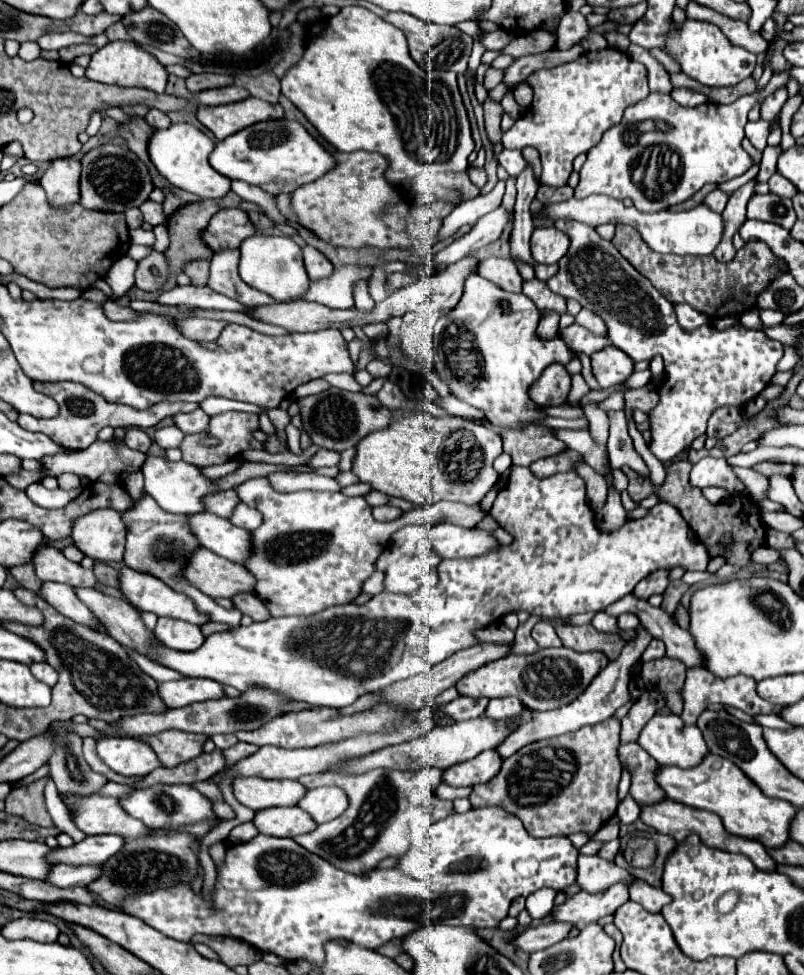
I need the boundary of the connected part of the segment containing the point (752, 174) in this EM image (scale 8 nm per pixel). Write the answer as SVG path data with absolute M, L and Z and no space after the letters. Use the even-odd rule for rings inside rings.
M760 164L753 165L753 167L751 167L747 172L745 172L745 174L742 174L741 176L731 179L725 183L719 184L717 188L723 190L723 192L725 192L726 194L731 195L742 185L756 178L756 175L759 171L759 166Z

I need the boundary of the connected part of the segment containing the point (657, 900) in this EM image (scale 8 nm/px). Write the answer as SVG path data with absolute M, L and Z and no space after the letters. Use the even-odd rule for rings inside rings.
M635 880L635 882L633 882L633 888L629 890L629 894L631 894L631 900L633 900L633 902L641 904L645 910L649 910L649 912L653 912L653 914L661 912L661 908L673 900L673 898L671 898L669 894L665 894L661 888L649 886L649 884L643 882L643 880Z

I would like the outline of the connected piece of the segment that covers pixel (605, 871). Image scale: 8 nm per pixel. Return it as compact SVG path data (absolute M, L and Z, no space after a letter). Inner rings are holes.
M579 856L577 884L585 892L603 892L603 888L609 888L621 880L633 880L633 876L615 862L601 856Z

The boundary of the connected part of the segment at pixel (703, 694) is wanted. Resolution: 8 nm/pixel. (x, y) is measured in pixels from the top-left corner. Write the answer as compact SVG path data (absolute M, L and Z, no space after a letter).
M691 668L687 670L687 680L683 686L683 700L685 700L685 708L681 718L685 720L685 724L693 724L697 720L697 716L711 704L729 704L735 706L751 716L755 714L775 714L777 706L765 702L757 690L755 690L755 680L749 676L733 676L733 678L717 678L713 676L709 670L705 668Z

